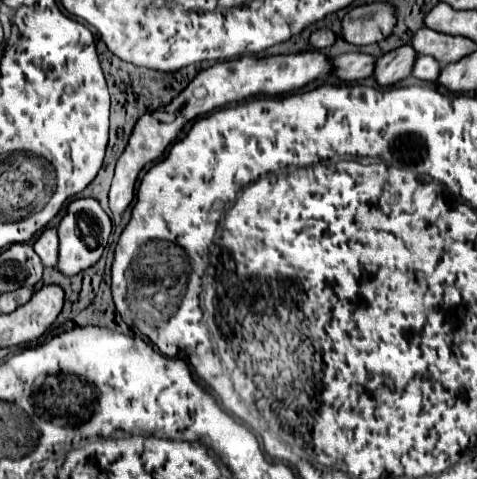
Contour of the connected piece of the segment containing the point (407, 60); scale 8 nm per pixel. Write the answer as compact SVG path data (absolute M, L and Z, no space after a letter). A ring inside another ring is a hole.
M410 45L398 47L398 49L376 59L372 77L380 87L394 85L396 81L400 81L412 73L414 59L416 59L416 55L414 55L414 49Z

